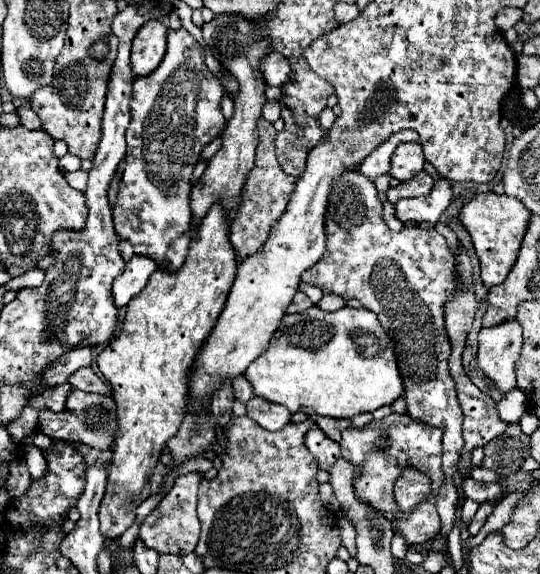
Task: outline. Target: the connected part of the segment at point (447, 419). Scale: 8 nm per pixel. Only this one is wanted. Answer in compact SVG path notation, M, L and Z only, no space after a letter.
M358 170L346 172L340 180L334 182L334 188L330 192L328 200L328 214L326 214L326 230L328 230L328 242L326 252L320 258L316 266L306 270L302 274L302 282L314 284L322 288L324 292L332 292L342 296L344 300L358 298L364 308L372 310L384 332L390 334L394 348L396 348L396 360L398 370L404 380L404 394L406 400L406 414L416 420L424 422L428 426L436 426L444 432L444 456L442 456L442 468L444 468L444 486L438 492L436 508L442 518L442 530L434 538L432 552L440 552L448 544L448 534L456 526L458 518L458 488L454 486L452 474L456 470L458 458L464 448L462 438L462 410L456 400L454 380L448 372L448 356L452 352L452 346L448 342L448 332L444 326L444 306L446 300L456 292L456 260L454 254L448 250L448 244L444 236L440 236L436 230L426 228L404 228L400 232L394 232L386 226L382 216L382 202L378 200L378 192L374 188L374 182L364 178Z

